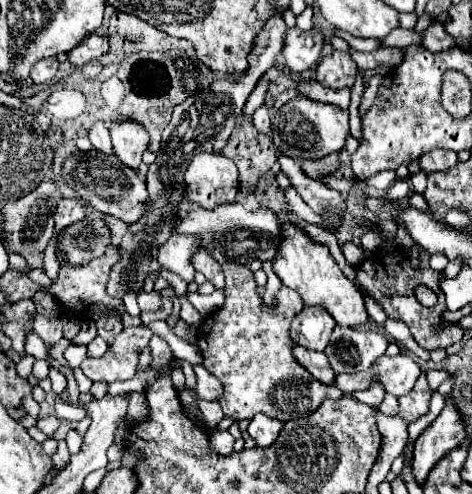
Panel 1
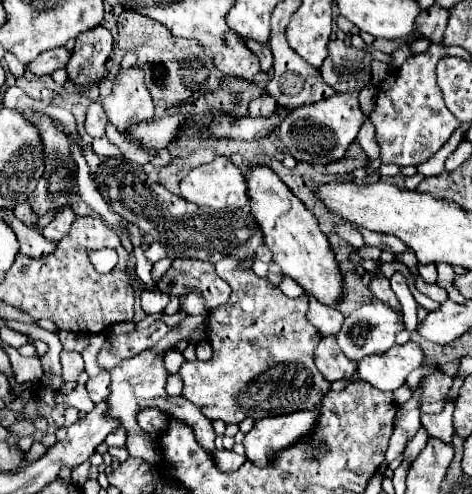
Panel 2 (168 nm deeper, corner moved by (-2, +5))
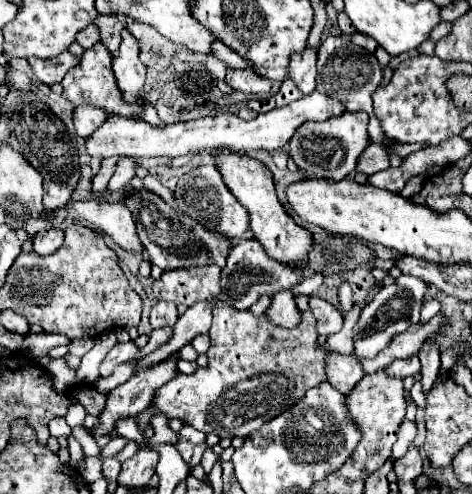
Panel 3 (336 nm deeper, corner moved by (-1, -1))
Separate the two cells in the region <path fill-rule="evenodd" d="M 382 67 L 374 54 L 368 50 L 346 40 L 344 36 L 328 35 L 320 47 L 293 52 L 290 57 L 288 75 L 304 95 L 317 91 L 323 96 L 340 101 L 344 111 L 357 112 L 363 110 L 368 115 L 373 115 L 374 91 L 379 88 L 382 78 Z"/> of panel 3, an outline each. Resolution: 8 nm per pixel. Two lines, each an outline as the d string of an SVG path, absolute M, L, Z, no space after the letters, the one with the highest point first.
M328 35L320 43L317 58L316 89L323 96L340 101L344 111L357 112L363 110L373 115L374 91L379 88L382 78L382 67L374 54L346 40L344 36Z
M310 46L291 54L288 75L304 95L312 94L316 89L317 58L318 49Z

